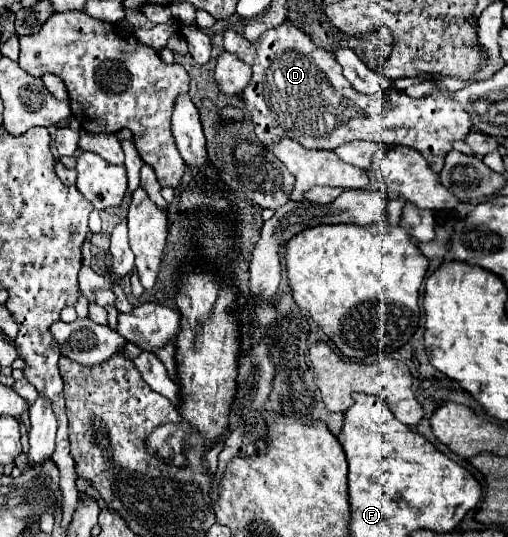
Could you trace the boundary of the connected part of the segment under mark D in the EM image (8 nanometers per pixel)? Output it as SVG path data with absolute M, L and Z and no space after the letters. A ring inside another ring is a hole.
M284 21L280 27L268 29L254 43L250 43L232 29L226 29L224 49L236 53L244 63L250 63L252 67L252 79L248 87L244 87L242 99L256 127L256 135L264 145L272 145L282 137L290 137L306 149L330 149L330 151L354 139L376 141L386 145L406 145L416 149L428 161L428 165L436 173L440 173L446 153L452 151L452 143L456 139L464 139L466 133L470 133L472 129L468 113L446 91L430 91L430 95L424 95L422 99L412 99L398 89L384 91L382 95L362 95L354 91L350 83L346 83L342 75L342 67L338 65L334 55L316 47L312 39L306 33L302 33L298 27L294 27L290 21Z

